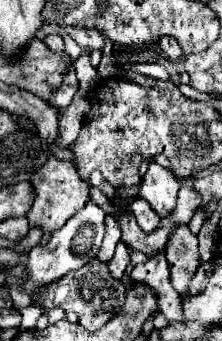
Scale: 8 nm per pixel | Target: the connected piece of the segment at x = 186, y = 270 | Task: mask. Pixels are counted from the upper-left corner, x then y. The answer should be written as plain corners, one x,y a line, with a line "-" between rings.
177,224
169,234
165,256
171,270
171,284
179,294
185,294
195,270
199,268
197,236
191,234
187,224

